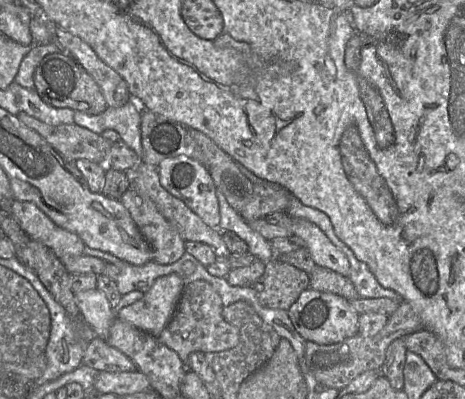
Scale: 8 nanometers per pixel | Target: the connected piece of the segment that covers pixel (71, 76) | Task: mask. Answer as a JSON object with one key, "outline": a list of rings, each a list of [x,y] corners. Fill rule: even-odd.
{"outline":[[[63,53],[46,55],[34,73],[35,90],[47,104],[57,108],[70,108],[89,115],[104,112],[108,105],[102,91],[93,77],[71,56]]]}

